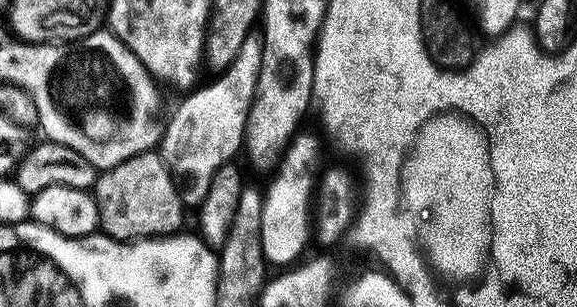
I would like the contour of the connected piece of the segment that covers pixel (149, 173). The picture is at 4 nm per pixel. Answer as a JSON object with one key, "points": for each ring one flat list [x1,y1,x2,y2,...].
{"points":[[157,151,137,153,131,159,104,170,91,192,99,209,100,232,117,241,170,236,182,228,181,220,187,213,165,160]]}

